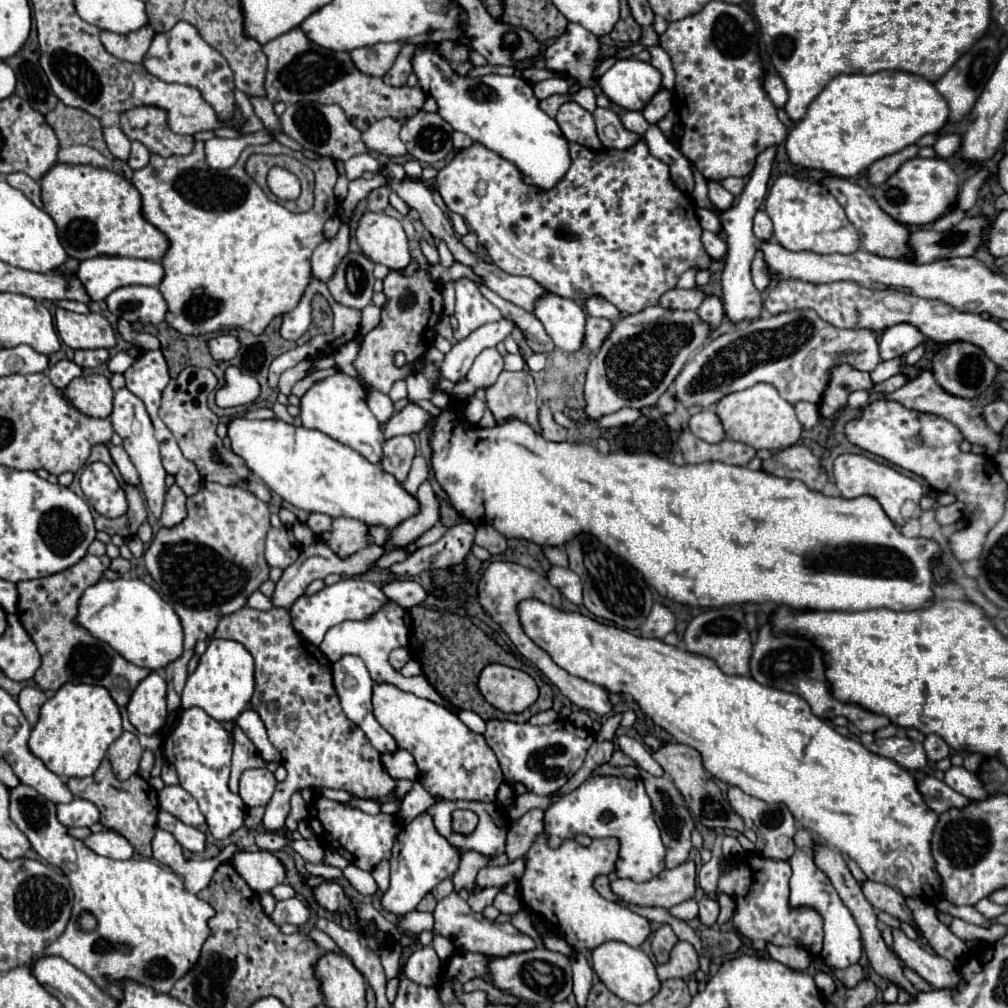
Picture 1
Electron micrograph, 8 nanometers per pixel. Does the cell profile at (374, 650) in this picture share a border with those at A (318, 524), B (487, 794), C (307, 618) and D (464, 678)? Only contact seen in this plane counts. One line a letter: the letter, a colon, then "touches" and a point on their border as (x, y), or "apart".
A: apart
B: touches (411, 692)
C: touches (351, 619)
D: touches (434, 688)

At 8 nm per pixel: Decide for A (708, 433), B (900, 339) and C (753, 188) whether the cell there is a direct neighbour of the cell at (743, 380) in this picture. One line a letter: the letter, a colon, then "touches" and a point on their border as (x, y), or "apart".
A: touches (704, 408)
B: touches (878, 347)
C: touches (749, 320)

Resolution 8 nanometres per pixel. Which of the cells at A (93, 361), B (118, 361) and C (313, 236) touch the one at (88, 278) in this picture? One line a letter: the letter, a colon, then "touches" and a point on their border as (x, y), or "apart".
A: apart
B: apart
C: touches (164, 273)

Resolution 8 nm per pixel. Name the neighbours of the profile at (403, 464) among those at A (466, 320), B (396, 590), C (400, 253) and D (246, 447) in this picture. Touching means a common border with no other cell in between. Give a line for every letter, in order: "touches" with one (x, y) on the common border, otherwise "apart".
A: apart
B: apart
C: apart
D: touches (390, 473)

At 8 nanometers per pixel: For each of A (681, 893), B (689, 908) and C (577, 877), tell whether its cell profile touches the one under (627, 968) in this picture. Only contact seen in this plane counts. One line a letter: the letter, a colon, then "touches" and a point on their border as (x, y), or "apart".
A: apart
B: apart
C: touches (618, 941)

